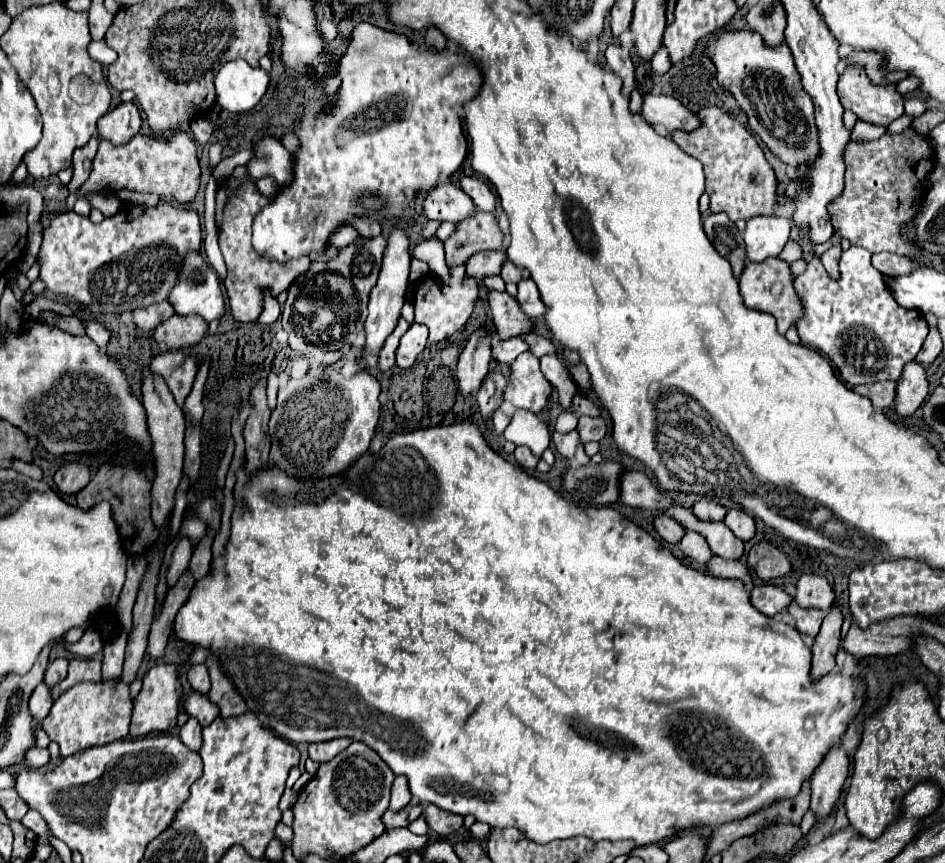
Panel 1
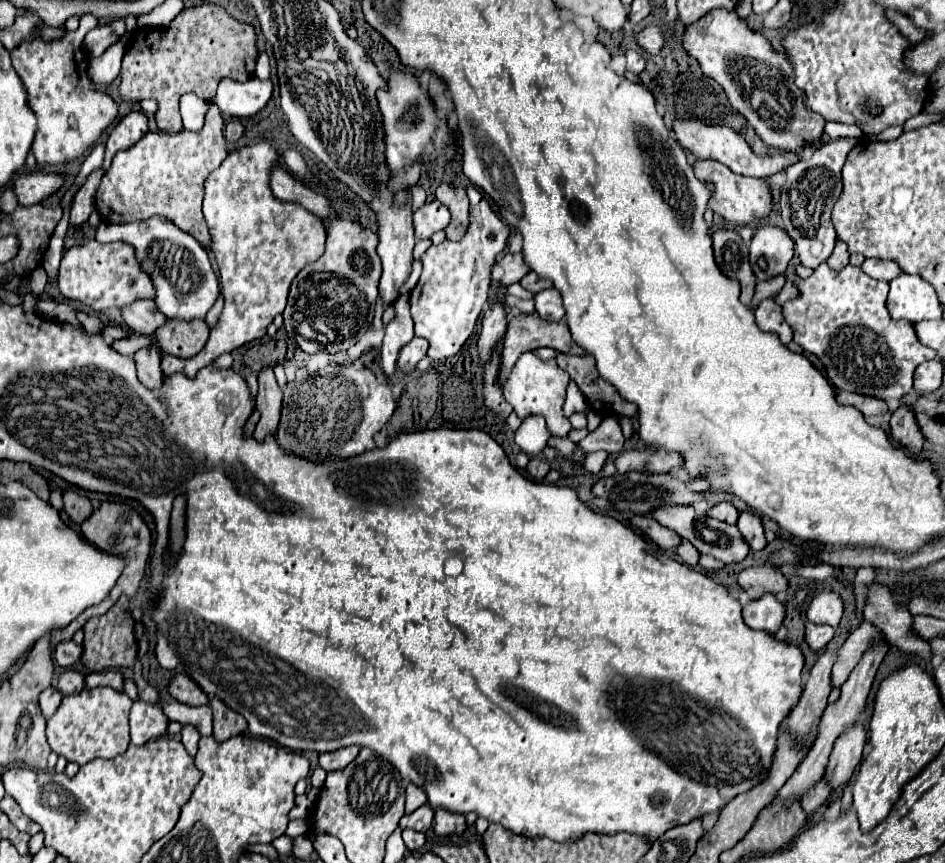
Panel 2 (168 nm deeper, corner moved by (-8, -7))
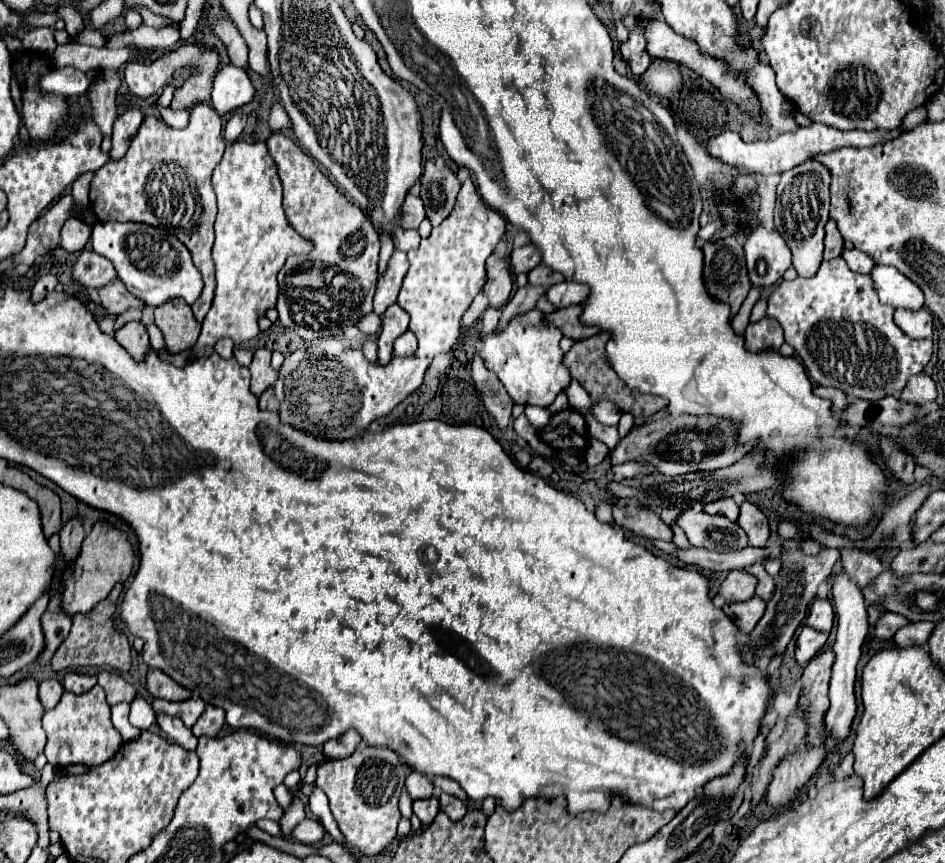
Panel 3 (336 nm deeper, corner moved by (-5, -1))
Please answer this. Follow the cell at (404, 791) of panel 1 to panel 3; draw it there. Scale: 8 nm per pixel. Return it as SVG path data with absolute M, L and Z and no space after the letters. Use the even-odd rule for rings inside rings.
M411 772L411 774L407 776L405 786L407 786L407 792L409 792L409 796L411 796L413 800L417 800L417 798L429 798L429 796L425 796L425 794L433 794L433 784L431 784L431 780L429 780L425 774L421 774L421 772Z

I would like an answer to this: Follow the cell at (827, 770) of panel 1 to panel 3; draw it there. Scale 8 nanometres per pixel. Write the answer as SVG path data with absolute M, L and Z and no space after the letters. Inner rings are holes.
M839 572L833 580L833 606L837 610L837 640L833 644L833 652L835 652L835 662L833 662L833 674L831 674L831 684L829 684L829 698L831 698L831 706L825 714L825 724L829 726L829 730L843 740L845 736L849 736L851 730L851 722L855 716L855 674L857 674L857 660L861 654L861 646L865 642L867 630L869 630L869 622L867 622L867 606L863 600L861 590L857 588L857 584L847 578L845 572Z

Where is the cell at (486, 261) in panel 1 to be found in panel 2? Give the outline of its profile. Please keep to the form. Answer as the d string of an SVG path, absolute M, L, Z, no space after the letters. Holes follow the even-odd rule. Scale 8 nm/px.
M506 254L496 264L504 268L504 286L518 282L528 272L528 266L522 260L522 254Z

